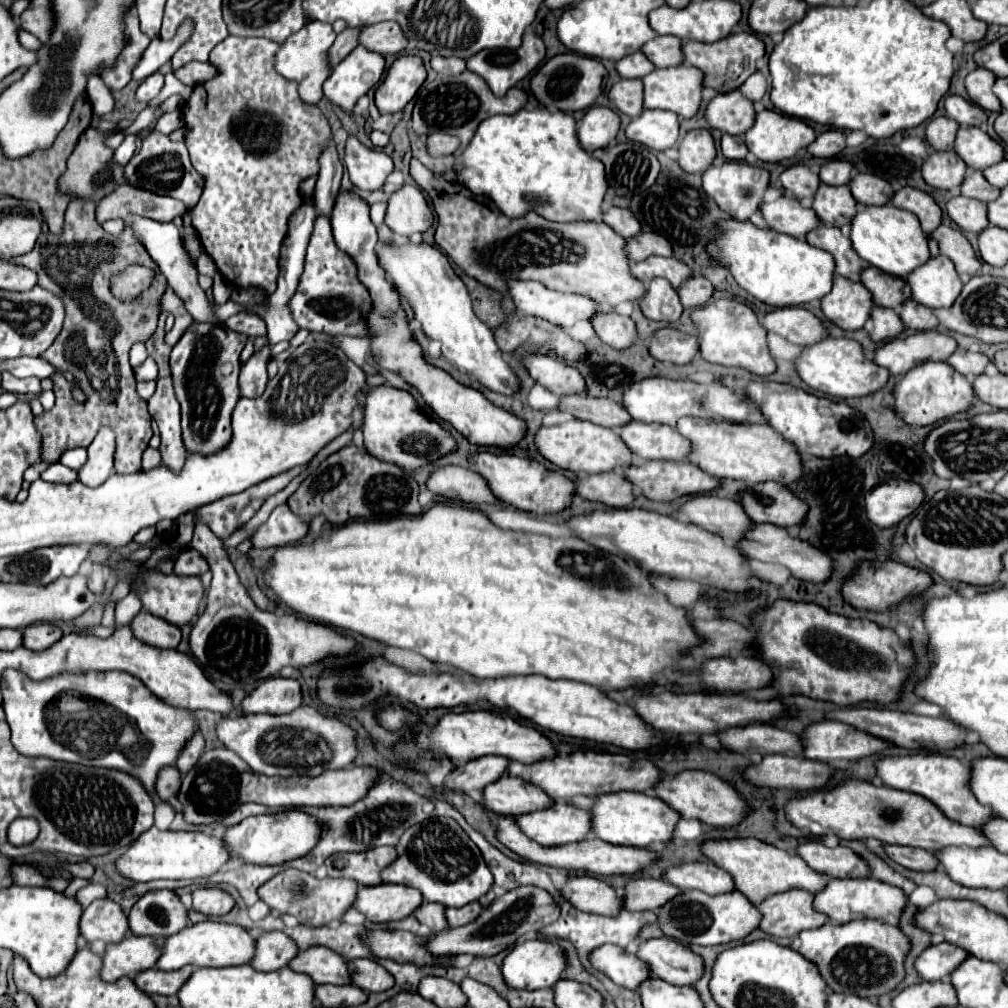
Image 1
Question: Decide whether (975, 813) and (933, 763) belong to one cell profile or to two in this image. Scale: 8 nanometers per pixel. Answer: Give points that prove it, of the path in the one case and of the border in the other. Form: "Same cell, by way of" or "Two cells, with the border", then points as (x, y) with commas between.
Same cell, by way of (970, 805)

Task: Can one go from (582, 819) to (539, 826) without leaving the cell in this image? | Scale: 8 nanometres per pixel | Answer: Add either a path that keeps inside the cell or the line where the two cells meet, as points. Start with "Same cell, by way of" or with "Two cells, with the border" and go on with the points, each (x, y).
Same cell, by way of (562, 824)

